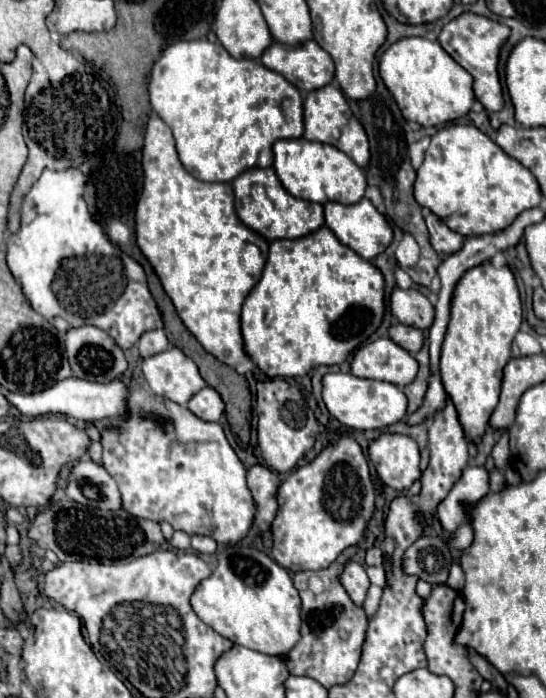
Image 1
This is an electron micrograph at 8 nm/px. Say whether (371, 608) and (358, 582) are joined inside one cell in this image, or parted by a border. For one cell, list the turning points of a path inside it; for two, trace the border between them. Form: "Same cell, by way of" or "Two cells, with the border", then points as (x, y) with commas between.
Two cells, with the border (362, 606), (365, 602), (367, 592), (371, 584)

